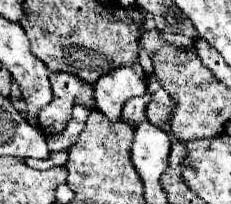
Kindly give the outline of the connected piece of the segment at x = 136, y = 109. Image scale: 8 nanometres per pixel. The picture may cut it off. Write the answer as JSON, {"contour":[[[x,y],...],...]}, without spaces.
{"contour":[[[145,93],[145,95],[141,95],[141,97],[129,99],[129,101],[125,103],[125,107],[123,107],[123,115],[121,115],[121,117],[123,117],[125,121],[133,123],[133,125],[143,123],[143,121],[147,119],[147,117],[145,117],[145,109],[147,109],[149,101],[151,101],[151,93]]]}

